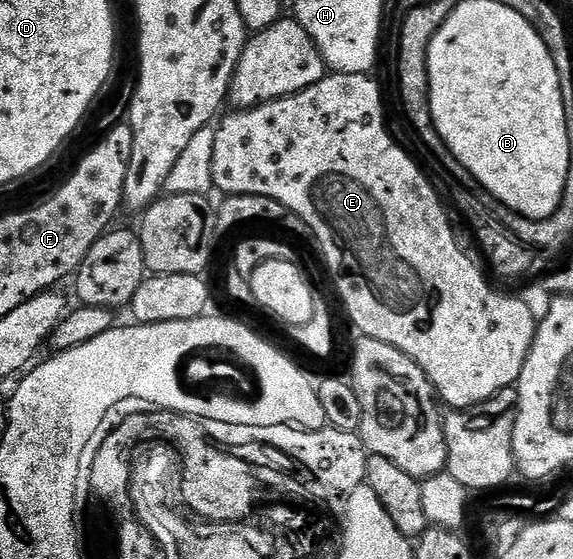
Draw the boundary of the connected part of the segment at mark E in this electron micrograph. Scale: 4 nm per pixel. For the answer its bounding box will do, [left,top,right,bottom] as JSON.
[211,72,539,409]

